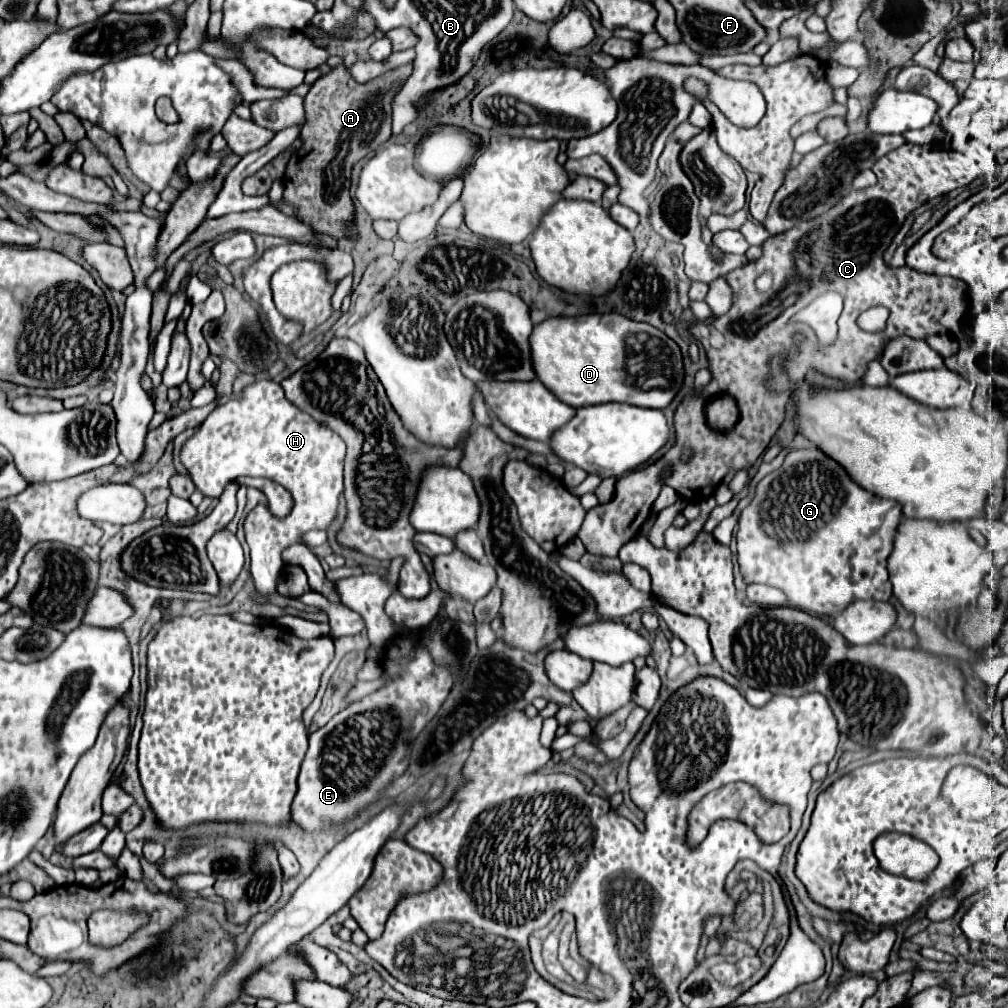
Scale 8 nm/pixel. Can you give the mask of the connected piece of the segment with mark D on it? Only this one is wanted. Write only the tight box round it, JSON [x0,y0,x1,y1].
[529,314,683,408]

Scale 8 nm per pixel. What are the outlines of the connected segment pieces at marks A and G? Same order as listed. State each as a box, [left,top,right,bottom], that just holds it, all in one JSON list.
[[283,62,413,240],[737,448,901,616]]

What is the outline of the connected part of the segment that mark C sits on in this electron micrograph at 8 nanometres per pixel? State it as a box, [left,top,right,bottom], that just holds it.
[577,142,997,558]

